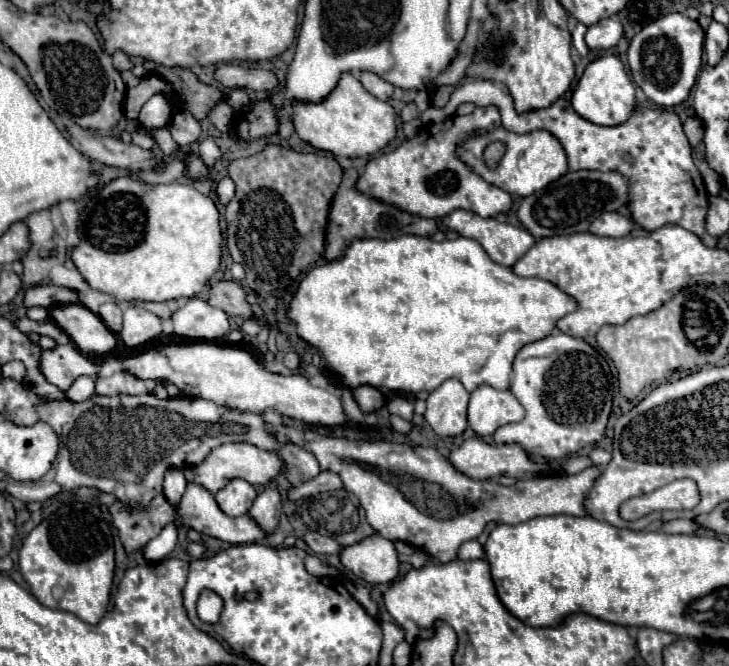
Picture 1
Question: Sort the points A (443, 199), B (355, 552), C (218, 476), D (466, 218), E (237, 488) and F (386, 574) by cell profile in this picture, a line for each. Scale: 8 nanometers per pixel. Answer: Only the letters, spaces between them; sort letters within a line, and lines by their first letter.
A
B F
C
D
E

